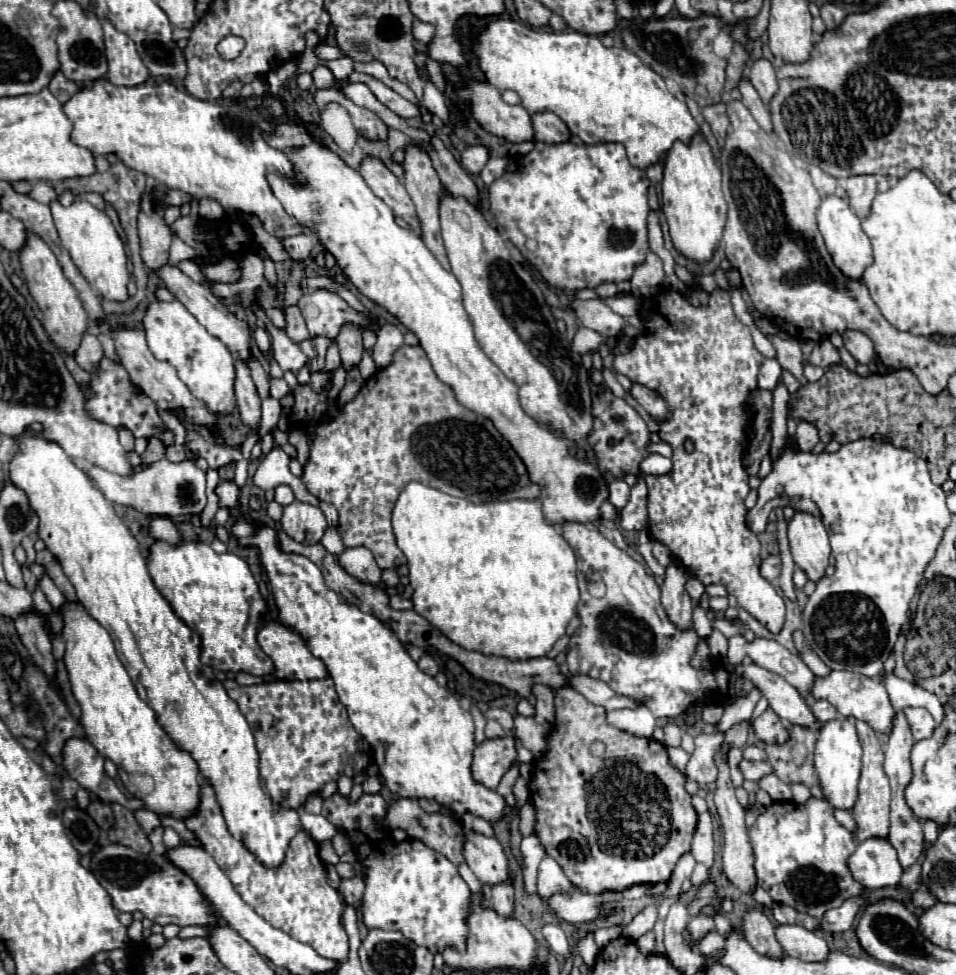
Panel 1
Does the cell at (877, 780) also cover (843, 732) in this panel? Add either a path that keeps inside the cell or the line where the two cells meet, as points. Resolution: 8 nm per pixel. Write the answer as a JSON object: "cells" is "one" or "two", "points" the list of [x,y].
{"cells":"two","points":[[851,811],[858,799],[858,784],[861,776],[863,754],[862,745],[860,744],[853,721]]}

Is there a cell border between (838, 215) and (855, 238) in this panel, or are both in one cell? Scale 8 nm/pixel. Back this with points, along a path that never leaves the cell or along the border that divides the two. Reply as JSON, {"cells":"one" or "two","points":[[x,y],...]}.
{"cells":"one","points":[[850,226]]}

